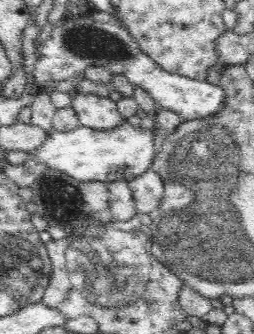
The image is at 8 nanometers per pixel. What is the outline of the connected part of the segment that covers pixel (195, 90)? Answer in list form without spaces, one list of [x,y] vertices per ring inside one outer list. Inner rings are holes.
[[[90,16],[62,17],[53,25],[51,29],[53,35],[49,40],[44,40],[43,45],[35,47],[35,53],[38,55],[38,61],[34,71],[32,71],[32,83],[34,90],[38,89],[54,89],[60,81],[68,81],[72,77],[76,77],[83,73],[86,69],[93,66],[102,66],[112,76],[126,76],[135,89],[143,89],[149,91],[150,97],[159,105],[160,108],[169,109],[177,113],[184,120],[197,120],[217,114],[225,106],[225,93],[219,85],[213,85],[209,82],[198,81],[191,77],[184,77],[176,73],[169,73],[157,65],[150,56],[144,53],[144,50],[138,45],[133,35],[124,28],[118,26],[114,21],[100,22]]]

